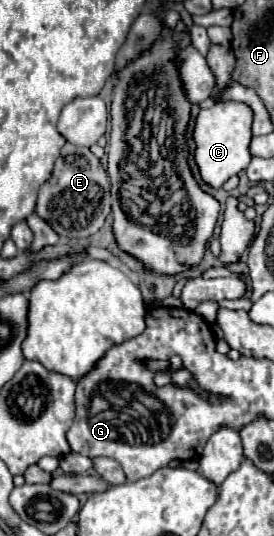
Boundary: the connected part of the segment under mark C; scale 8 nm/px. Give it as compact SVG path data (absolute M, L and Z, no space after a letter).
M237 101L215 103L213 107L199 111L195 119L195 129L193 129L195 163L199 167L201 179L209 187L219 189L231 175L237 175L249 165L251 161L251 153L249 153L251 123L253 123L251 109L245 103L237 103Z

